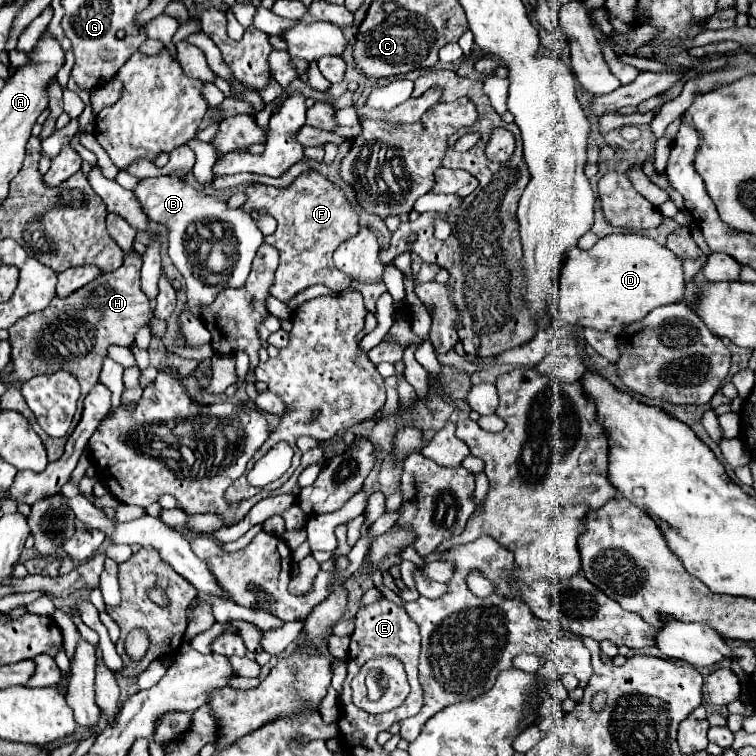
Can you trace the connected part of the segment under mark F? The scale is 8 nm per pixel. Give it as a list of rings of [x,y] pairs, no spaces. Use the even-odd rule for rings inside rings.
[[[318,171],[302,173],[292,181],[288,187],[270,187],[262,183],[250,183],[246,187],[248,201],[244,211],[252,213],[260,207],[268,209],[268,213],[278,221],[278,229],[266,237],[266,243],[278,249],[280,265],[278,265],[275,279],[270,288],[270,295],[280,301],[290,301],[300,291],[312,285],[326,285],[334,291],[344,291],[350,287],[350,277],[342,275],[338,267],[334,267],[332,253],[342,245],[346,239],[358,233],[358,213],[348,203],[344,191],[330,183]]]

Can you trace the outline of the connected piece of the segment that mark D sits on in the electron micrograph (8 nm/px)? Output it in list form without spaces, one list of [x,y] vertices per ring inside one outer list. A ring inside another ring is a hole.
[[[618,233],[602,237],[590,251],[572,247],[560,269],[560,293],[556,319],[620,335],[620,331],[652,309],[684,299],[682,259],[638,233]]]

